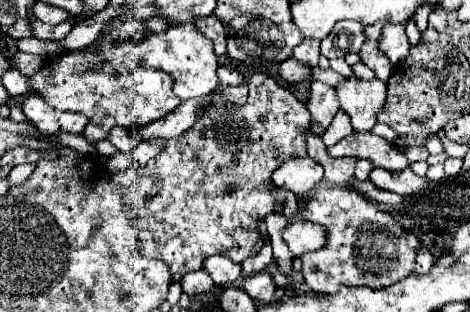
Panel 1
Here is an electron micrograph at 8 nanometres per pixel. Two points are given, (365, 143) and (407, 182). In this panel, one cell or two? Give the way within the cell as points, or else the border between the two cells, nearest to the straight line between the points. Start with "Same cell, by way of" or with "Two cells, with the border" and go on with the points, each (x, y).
Two cells, with the border (374, 167), (384, 168), (388, 171), (404, 171), (405, 168), (410, 167)

